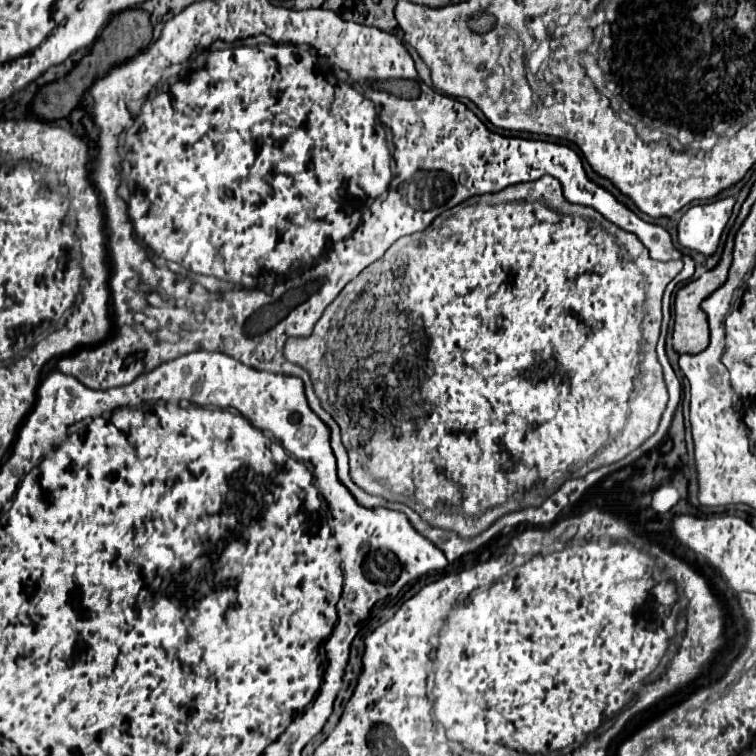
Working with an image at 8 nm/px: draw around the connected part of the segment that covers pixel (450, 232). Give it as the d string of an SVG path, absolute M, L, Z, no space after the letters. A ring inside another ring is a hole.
M544 175L530 183L510 185L500 193L476 195L474 205L460 203L454 209L444 211L426 231L398 239L382 257L380 269L374 269L374 271L362 269L358 277L352 279L342 289L342 293L328 305L324 315L318 319L310 337L290 337L286 341L284 357L290 363L296 363L310 373L316 395L322 395L324 379L328 377L324 387L324 397L318 397L318 399L342 429L342 443L350 457L350 477L358 487L362 487L370 495L378 495L388 501L398 501L408 505L432 527L454 531L462 539L472 539L484 533L492 523L496 523L500 517L508 513L542 505L542 499L546 499L550 491L556 491L566 479L582 477L588 471L594 471L602 465L610 465L626 457L630 451L640 447L650 435L654 435L658 427L658 419L668 399L662 367L656 359L656 341L660 335L660 321L662 321L660 301L666 285L680 273L680 269L682 269L682 261L666 261L666 263L654 261L636 235L604 219L602 223L598 223L598 211L568 203L562 195L560 181L552 179L552 175ZM634 379L640 380L640 389L632 397Z

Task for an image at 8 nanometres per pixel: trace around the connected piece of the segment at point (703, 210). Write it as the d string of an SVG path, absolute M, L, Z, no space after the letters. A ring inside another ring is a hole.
M722 197L706 205L692 205L678 221L678 243L704 255L712 255L730 219L734 197Z

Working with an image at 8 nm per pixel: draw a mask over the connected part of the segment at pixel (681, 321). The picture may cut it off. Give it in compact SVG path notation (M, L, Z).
M730 253L724 255L724 259L710 269L706 275L700 275L694 283L688 283L686 287L682 287L676 293L676 301L674 301L674 333L672 333L672 341L674 341L674 349L678 353L698 353L706 349L708 343L708 321L704 311L700 309L700 303L706 295L710 295L712 291L716 291L728 275L728 267L730 267Z

